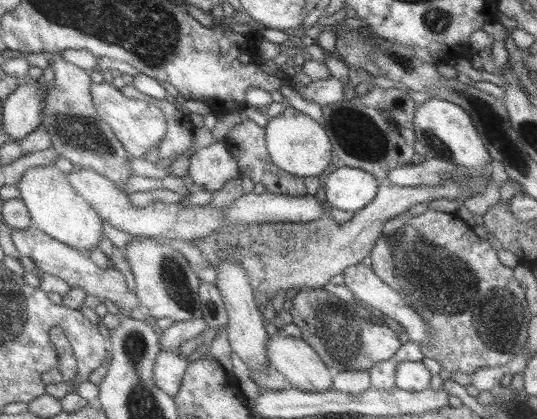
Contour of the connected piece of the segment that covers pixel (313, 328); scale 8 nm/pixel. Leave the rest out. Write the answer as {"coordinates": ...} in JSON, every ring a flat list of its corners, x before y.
{"coordinates":[[302,288,292,297,291,309,288,313,291,313,292,323,301,329,301,338,316,350,316,353,328,367,334,367,334,369,338,369,340,372,369,370,375,363,390,359,401,346,398,334,392,331,390,327,387,327,386,324,374,325,374,323,365,321,356,312,354,306,347,305,323,288]]}

